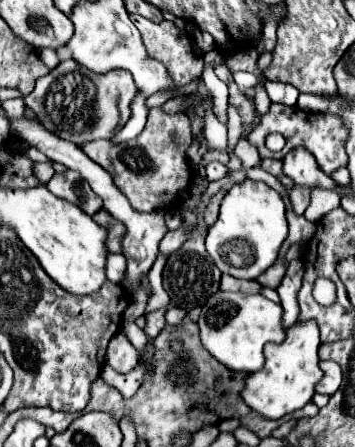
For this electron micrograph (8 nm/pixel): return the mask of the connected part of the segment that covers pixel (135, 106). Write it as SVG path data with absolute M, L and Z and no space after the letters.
M138 91L134 101L132 101L132 115L130 121L124 125L124 129L118 133L118 137L114 137L112 141L128 141L132 137L136 137L144 125L146 125L146 117L148 117L148 107L146 107L146 93Z

